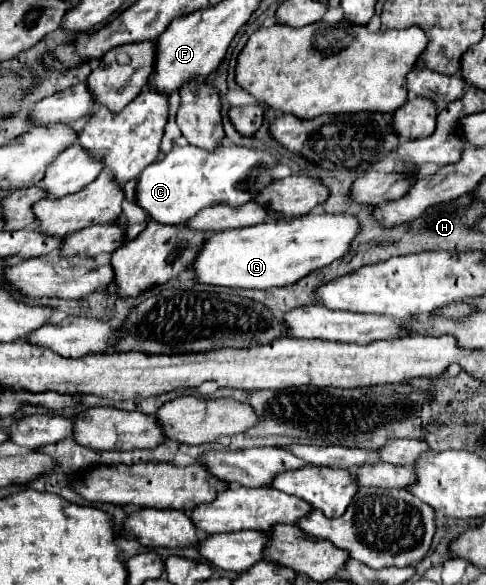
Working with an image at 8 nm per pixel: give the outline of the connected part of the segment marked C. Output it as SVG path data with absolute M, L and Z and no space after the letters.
M176 144L162 162L144 168L144 172L138 180L136 202L160 224L184 224L206 206L222 204L222 202L228 206L240 206L244 202L254 200L268 184L274 182L272 172L274 172L276 164L278 164L278 158L266 150L232 144L232 146L218 146L214 152L206 152L206 150L190 146L190 144L184 144L184 146Z

